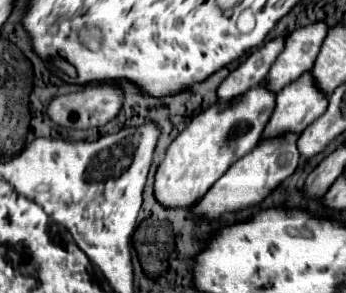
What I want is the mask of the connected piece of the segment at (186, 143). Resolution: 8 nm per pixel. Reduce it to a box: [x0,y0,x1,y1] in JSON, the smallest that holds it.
[153,85,275,209]

